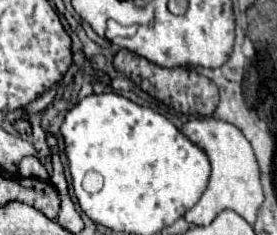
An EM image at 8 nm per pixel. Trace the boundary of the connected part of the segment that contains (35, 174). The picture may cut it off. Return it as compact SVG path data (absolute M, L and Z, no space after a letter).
M27 156L27 158L21 160L19 174L23 178L37 178L37 180L43 180L43 182L49 182L51 180L45 164L39 158L35 158L35 156Z

